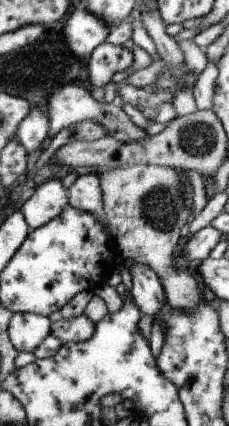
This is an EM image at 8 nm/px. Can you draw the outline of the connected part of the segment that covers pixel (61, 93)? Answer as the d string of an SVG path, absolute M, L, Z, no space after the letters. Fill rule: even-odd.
M72 83L70 85L64 85L64 87L60 87L60 89L56 89L52 93L52 97L48 99L48 113L51 121L49 139L60 133L62 129L66 127L70 128L72 125L76 125L76 123L80 123L81 121L96 121L96 123L100 123L106 129L108 136L115 137L118 141L122 141L122 143L142 141L144 137L148 137L144 129L138 127L138 125L134 125L134 121L119 106L118 101L111 103L96 101L92 97L91 91L84 89L84 87L80 88L78 85Z

